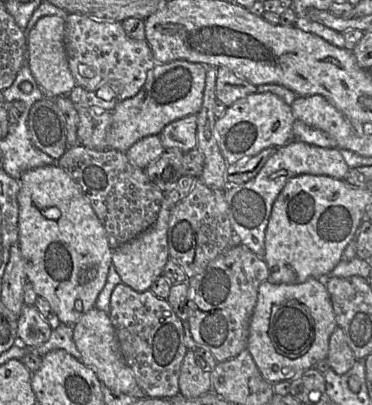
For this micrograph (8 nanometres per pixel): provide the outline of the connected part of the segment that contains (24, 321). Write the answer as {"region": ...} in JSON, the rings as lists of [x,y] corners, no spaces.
{"region":[[[25,305],[18,317],[17,343],[38,347],[48,341],[52,328],[33,305]]]}

